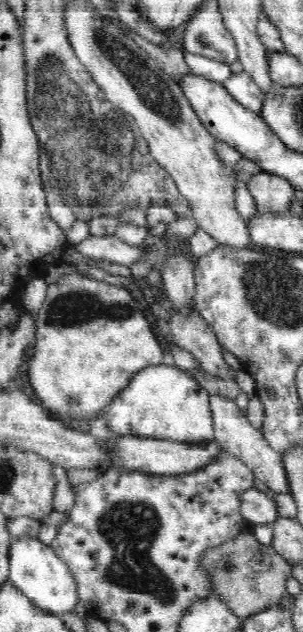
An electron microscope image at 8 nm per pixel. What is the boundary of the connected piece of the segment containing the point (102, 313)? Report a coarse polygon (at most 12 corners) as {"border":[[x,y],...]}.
{"border":[[48,285],[29,383],[96,419],[165,357],[134,292]]}

